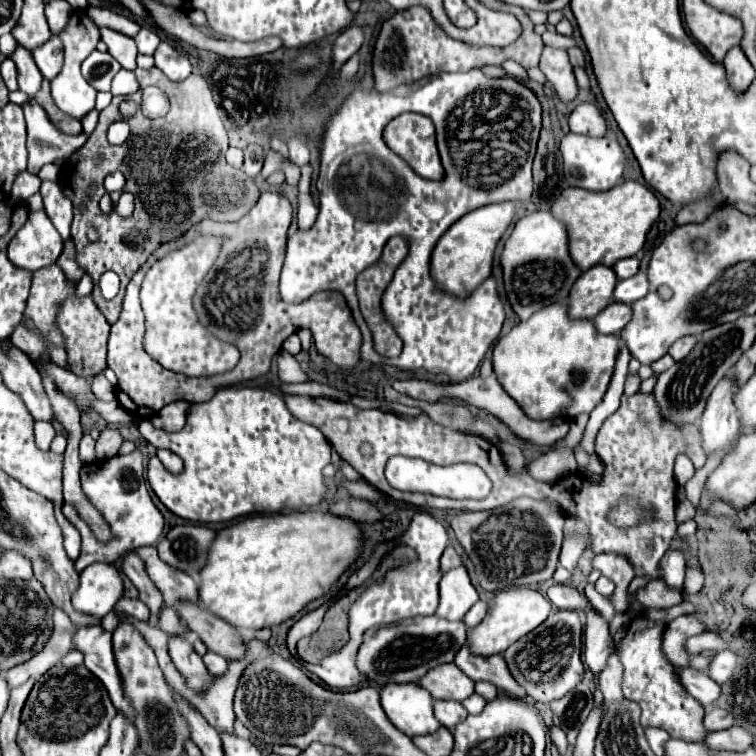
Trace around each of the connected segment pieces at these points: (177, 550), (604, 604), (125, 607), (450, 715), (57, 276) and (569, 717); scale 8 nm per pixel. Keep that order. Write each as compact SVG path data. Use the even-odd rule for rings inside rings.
M176 525L158 539L156 549L162 561L196 577L204 567L204 557L208 553L212 537L214 531L204 525Z
M588 585L586 587L586 597L588 597L588 601L590 601L590 605L592 605L592 609L606 621L606 623L610 623L612 619L614 619L614 607L610 605L610 601L608 601L608 597L604 597L604 595L600 595L600 593L596 593L596 589L592 587L592 585Z
M122 597L116 607L114 613L118 615L128 615L134 617L138 621L148 621L148 607L140 601L140 599L130 599L130 597Z
M440 699L440 701L434 701L434 715L440 721L440 725L444 725L446 729L452 729L454 725L458 725L468 717L468 711L460 701Z
M56 263L44 267L44 269L34 271L28 305L26 305L24 317L22 317L22 321L20 321L20 325L18 325L18 349L24 351L32 361L48 359L48 357L50 357L50 353L48 353L48 347L50 347L50 345L66 347L64 335L62 335L60 329L58 329L58 311L60 311L60 305L62 305L72 293L74 293L74 283L68 281L68 277L64 277L64 271L62 271ZM26 321L32 321L32 323L34 323L34 331L24 325Z
M586 683L576 685L572 691L568 691L562 699L552 703L552 711L560 717L560 727L568 735L568 743L576 745L576 737L580 727L584 725L588 713L592 711L592 691Z

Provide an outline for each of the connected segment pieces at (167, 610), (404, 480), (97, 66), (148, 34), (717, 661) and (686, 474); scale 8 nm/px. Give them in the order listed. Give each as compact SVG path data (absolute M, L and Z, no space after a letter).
M164 607L164 613L160 615L160 621L158 621L160 629L164 629L170 637L178 637L178 635L184 635L186 633L186 627L182 625L182 621L176 617L176 611L172 607Z
M392 457L386 465L386 479L394 489L400 491L428 491L432 495L452 497L452 499L484 499L490 493L490 481L486 473L478 467L470 465L448 465L438 467L426 463L422 459L406 459L406 457Z
M92 51L82 63L82 75L96 91L110 91L112 77L120 69L120 63L110 53L100 51Z
M141 27L136 37L134 37L136 45L138 45L138 53L142 55L154 55L158 43L160 43L160 37L158 37L156 31L149 27Z
M720 651L712 657L712 663L710 663L710 669L708 669L708 675L718 683L718 685L724 685L728 683L732 677L734 677L734 671L736 671L736 653L732 651Z
M686 455L676 457L676 465L674 465L674 477L678 481L678 485L684 485L690 477L694 475L694 465Z

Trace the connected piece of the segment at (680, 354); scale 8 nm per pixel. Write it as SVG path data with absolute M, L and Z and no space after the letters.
M682 337L680 341L676 341L676 343L672 345L670 355L674 357L674 361L682 361L682 359L684 359L692 349L694 349L696 343L698 343L696 337Z

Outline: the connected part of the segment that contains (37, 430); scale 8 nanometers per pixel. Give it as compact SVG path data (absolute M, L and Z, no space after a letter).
M36 421L36 425L34 425L34 439L36 439L36 447L38 449L48 451L54 435L56 435L56 431L54 431L52 423L48 423L48 421Z

